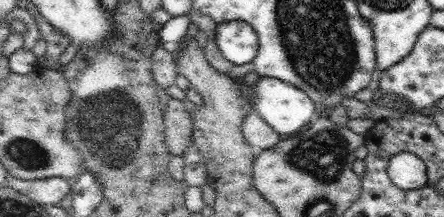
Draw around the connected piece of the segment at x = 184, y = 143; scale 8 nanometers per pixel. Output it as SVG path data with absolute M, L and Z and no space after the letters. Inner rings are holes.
M171 98L164 108L165 142L171 155L182 156L192 140L192 114L183 101Z

